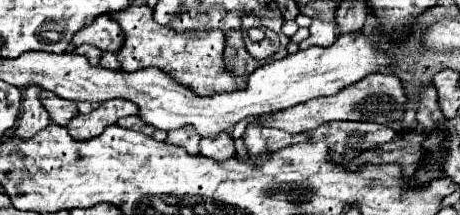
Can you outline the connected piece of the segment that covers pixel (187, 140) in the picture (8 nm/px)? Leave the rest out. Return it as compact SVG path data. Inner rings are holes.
M184 126L184 128L178 128L178 130L170 130L166 142L186 148L190 154L198 154L200 152L200 134L192 126Z

